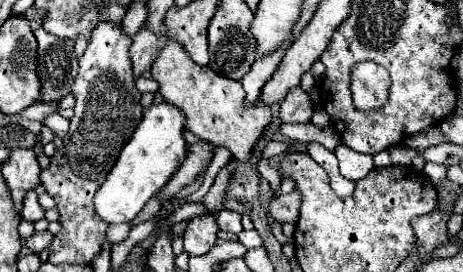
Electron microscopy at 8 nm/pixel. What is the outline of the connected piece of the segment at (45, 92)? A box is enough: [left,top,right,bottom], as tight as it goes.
[34,27,78,103]

